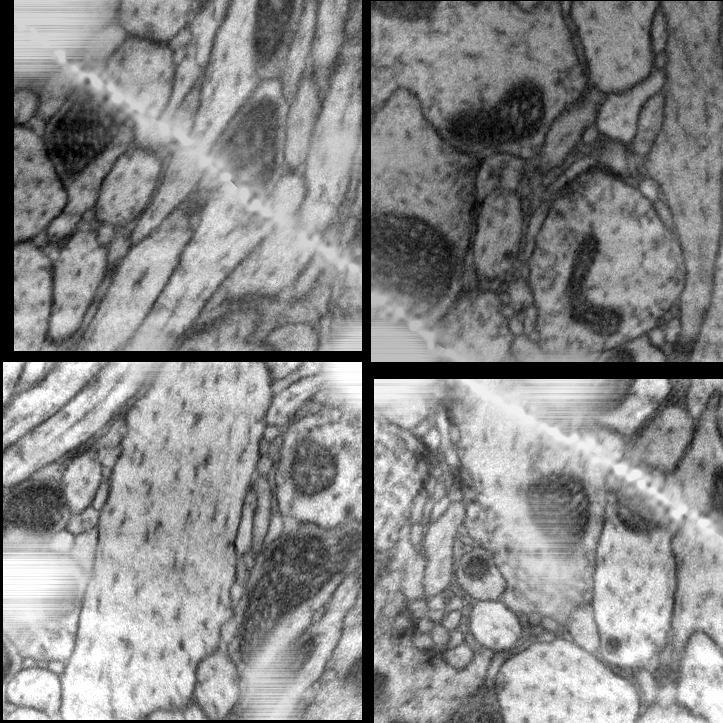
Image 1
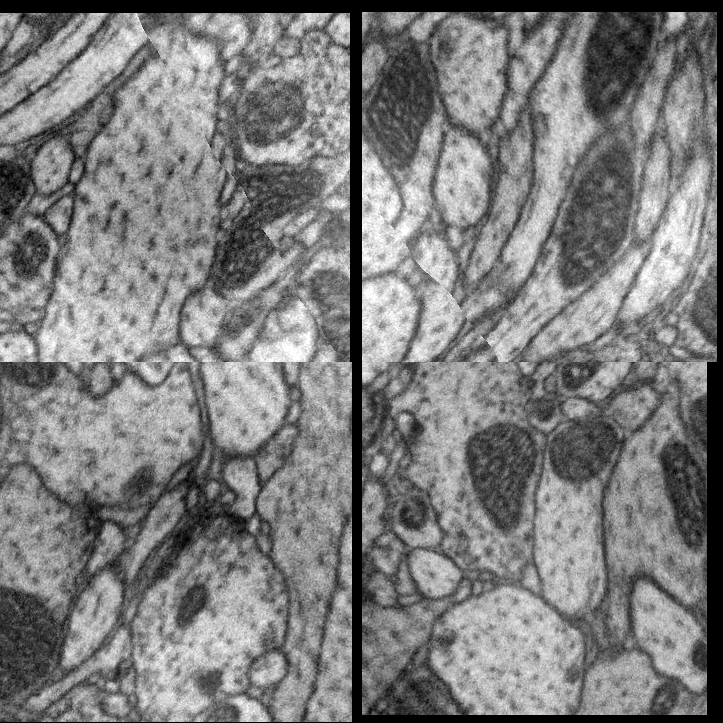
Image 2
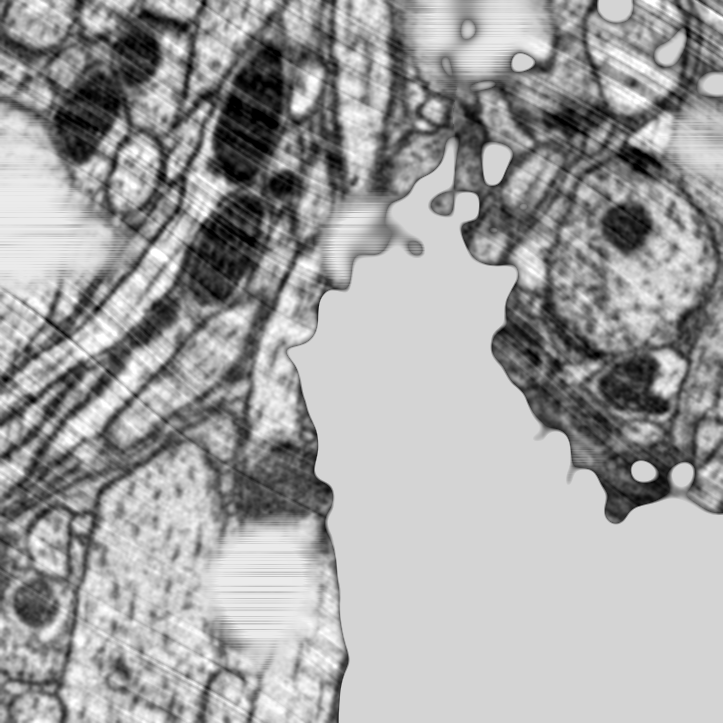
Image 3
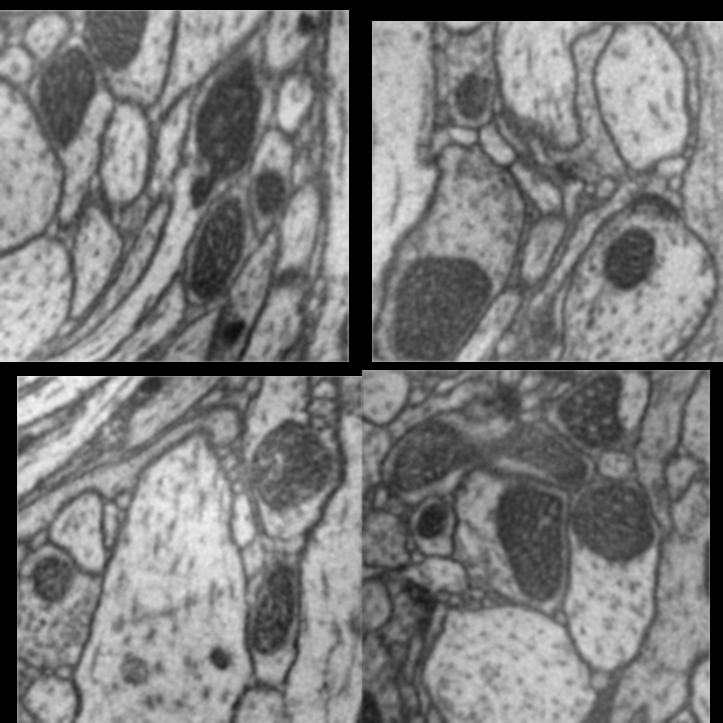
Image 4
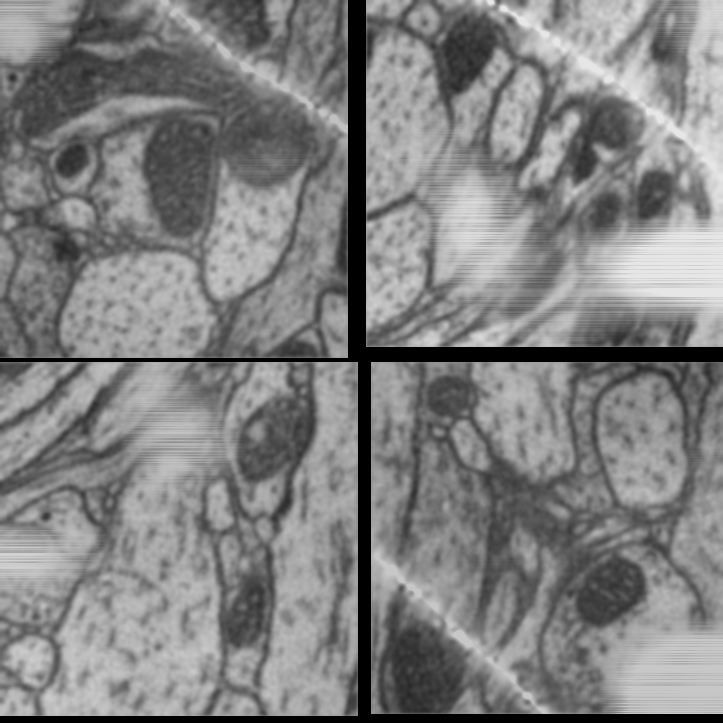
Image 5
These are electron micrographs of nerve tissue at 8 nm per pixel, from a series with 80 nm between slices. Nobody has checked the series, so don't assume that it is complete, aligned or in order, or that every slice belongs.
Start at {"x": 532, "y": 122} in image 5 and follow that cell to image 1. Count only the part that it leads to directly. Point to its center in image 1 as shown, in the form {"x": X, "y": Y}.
{"x": 126, "y": 193}

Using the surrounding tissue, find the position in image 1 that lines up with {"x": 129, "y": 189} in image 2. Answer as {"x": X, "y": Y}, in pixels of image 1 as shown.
{"x": 152, "y": 520}

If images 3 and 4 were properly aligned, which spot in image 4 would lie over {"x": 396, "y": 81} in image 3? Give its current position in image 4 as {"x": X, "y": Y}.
{"x": 423, "y": 88}

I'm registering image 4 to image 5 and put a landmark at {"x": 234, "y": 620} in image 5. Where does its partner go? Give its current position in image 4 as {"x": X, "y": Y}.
{"x": 259, "y": 632}

